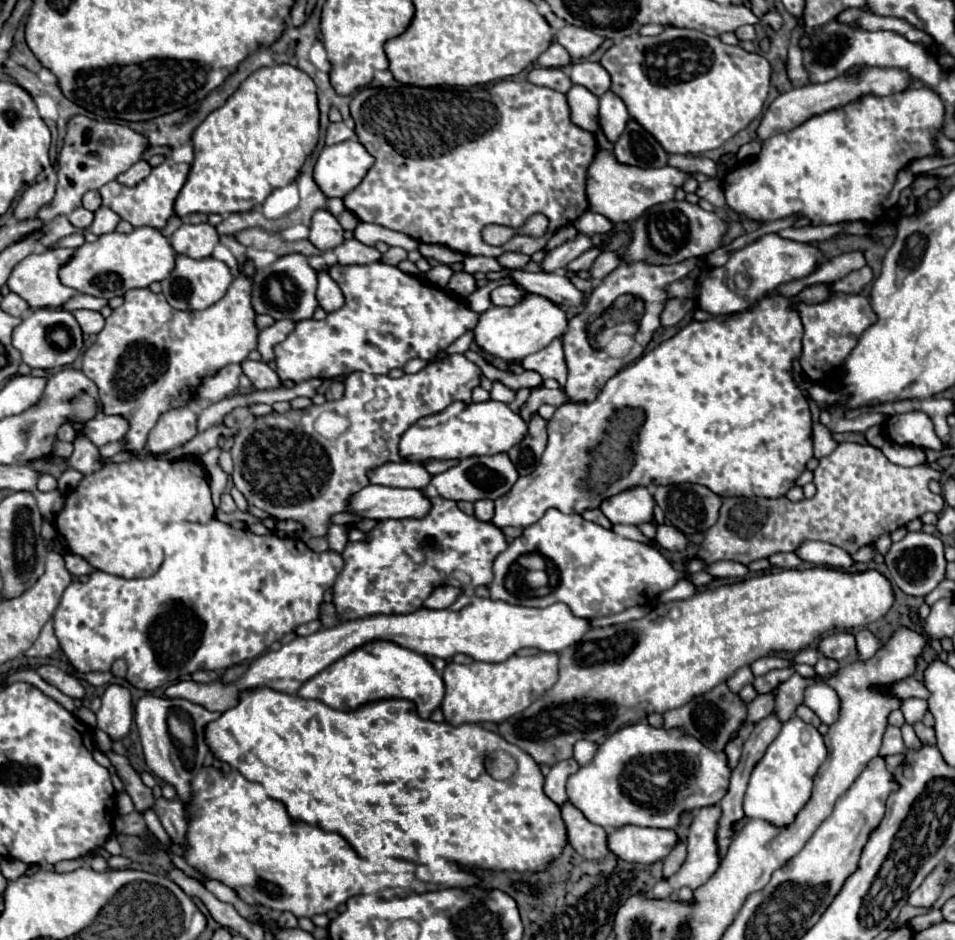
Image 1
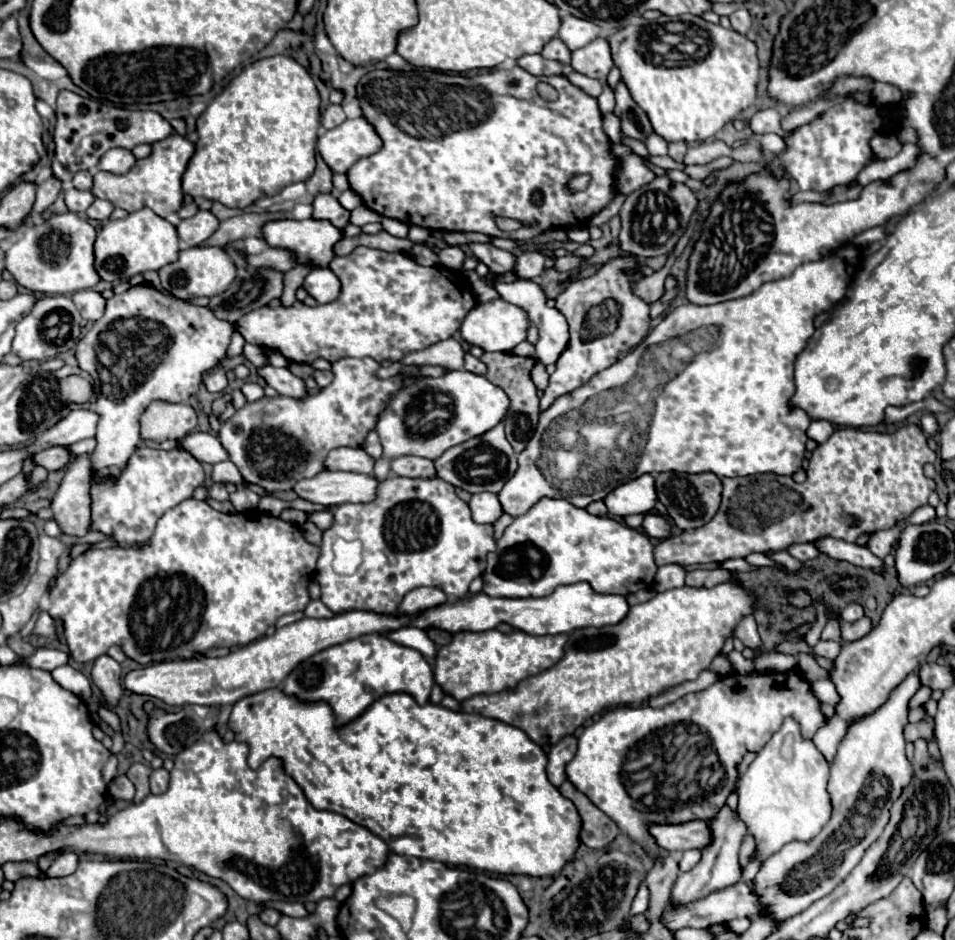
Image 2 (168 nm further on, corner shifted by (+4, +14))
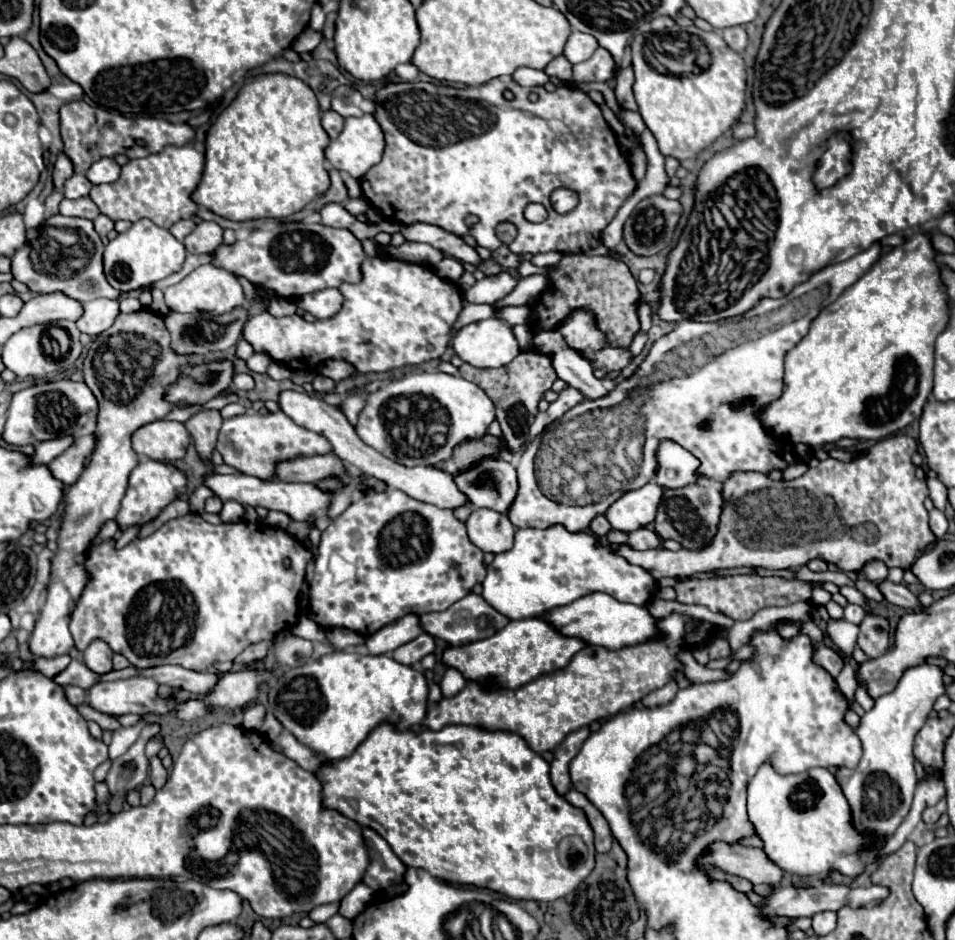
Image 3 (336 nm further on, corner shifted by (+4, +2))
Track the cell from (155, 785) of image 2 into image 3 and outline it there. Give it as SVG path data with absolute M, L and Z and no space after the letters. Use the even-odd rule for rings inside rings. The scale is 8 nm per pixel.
M152 757L152 759L150 759L150 767L152 767L152 771L150 771L150 781L152 781L152 785L154 785L156 789L162 789L164 783L168 781L168 771L162 767L162 763L160 763L158 757Z

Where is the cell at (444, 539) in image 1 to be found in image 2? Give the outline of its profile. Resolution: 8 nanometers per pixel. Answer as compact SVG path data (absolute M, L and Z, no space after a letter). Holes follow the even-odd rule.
M392 477L392 479L386 479L386 481L378 483L378 487L376 487L376 499L374 499L374 501L368 501L368 503L342 503L342 505L336 507L336 511L334 511L334 523L332 523L330 529L324 531L324 537L322 537L322 553L320 553L320 557L318 557L318 565L316 565L316 575L314 575L314 577L316 577L318 583L322 581L322 595L320 595L322 603L324 603L330 611L334 611L334 613L372 611L372 613L380 613L380 615L392 615L392 613L396 613L396 609L398 609L398 605L400 605L400 601L402 601L402 597L404 597L408 591L416 589L416 587L438 587L438 589L442 589L442 591L448 595L448 599L462 599L462 597L468 593L470 581L476 579L476 577L480 577L480 575L484 573L484 569L486 569L486 555L488 555L490 551L494 551L494 545L496 545L496 541L494 541L494 535L492 535L492 525L478 525L478 523L474 523L472 517L470 517L468 503L464 503L464 501L454 493L454 487L452 487L450 483L446 483L446 481L442 481L442 479L426 481L426 479ZM338 537L342 537L342 539L346 539L346 541L354 541L354 539L362 541L362 557L364 557L364 561L362 561L360 569L358 569L354 575L338 575L338 573L332 569L332 559L334 559L332 543L334 543Z

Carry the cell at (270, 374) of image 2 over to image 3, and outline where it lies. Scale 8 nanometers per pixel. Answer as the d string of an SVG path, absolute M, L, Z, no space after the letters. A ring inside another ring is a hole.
M286 389L286 391L280 391L278 395L278 405L280 409L292 417L298 425L314 431L314 433L320 433L324 435L332 447L334 447L334 455L338 455L342 461L346 461L350 467L354 469L360 469L362 473L374 477L374 479L380 479L384 481L388 487L394 487L394 489L400 489L404 491L406 495L410 495L412 499L418 499L418 501L424 501L424 503L432 503L436 507L442 507L442 509L456 509L458 505L464 505L466 503L466 497L456 489L452 477L448 473L444 473L442 469L438 467L432 467L432 465L422 465L422 467L406 467L402 463L396 463L396 461L390 461L388 457L384 457L382 453L370 449L360 437L358 433L354 431L354 427L348 423L346 415L342 415L340 407L332 407L332 405L326 405L322 399L318 397L312 397L308 393L298 393L298 391L292 391L292 389Z

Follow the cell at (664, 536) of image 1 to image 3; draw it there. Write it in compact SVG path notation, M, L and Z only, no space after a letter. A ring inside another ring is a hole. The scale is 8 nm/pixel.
M642 527L642 529L636 529L628 535L628 545L632 549L656 549L662 545L662 541L652 529Z

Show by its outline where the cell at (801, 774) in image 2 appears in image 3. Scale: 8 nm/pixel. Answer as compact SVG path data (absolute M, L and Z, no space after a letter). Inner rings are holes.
M768 761L762 763L758 773L748 783L748 819L754 827L754 833L764 841L766 857L770 857L770 861L788 873L806 879L820 879L830 869L838 869L848 875L848 879L852 879L862 873L866 863L874 861L874 851L864 849L866 839L850 825L850 807L840 785L824 767L808 769L804 775L780 775Z

